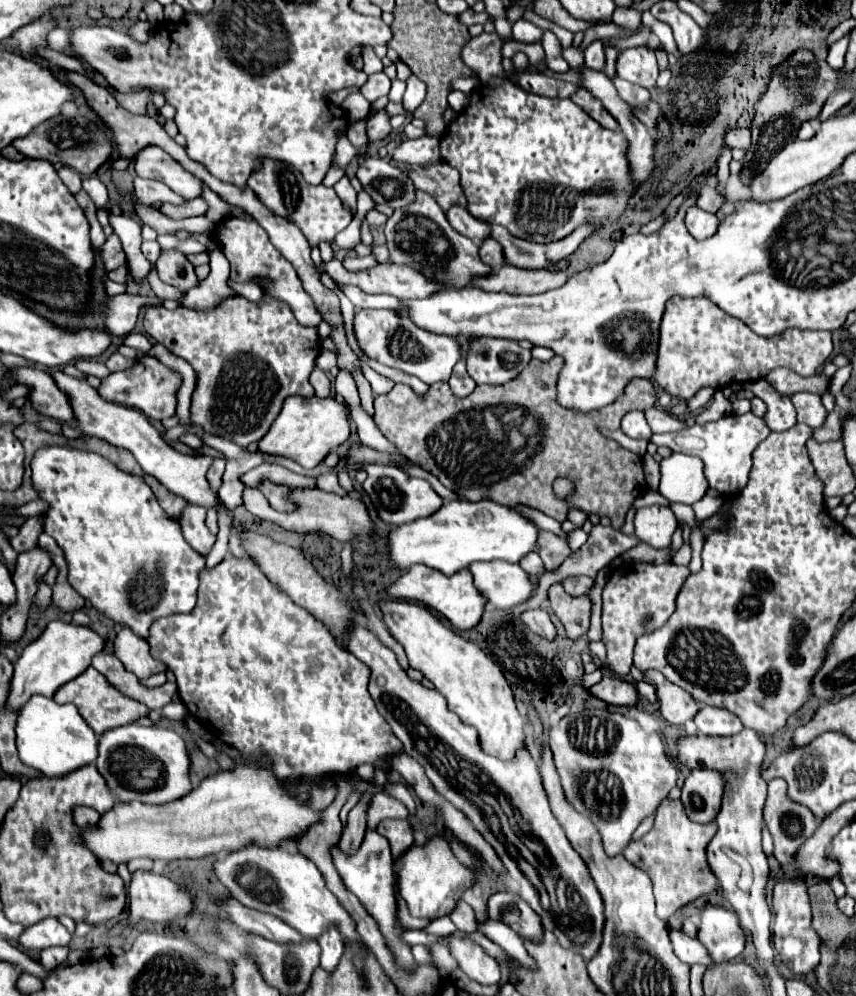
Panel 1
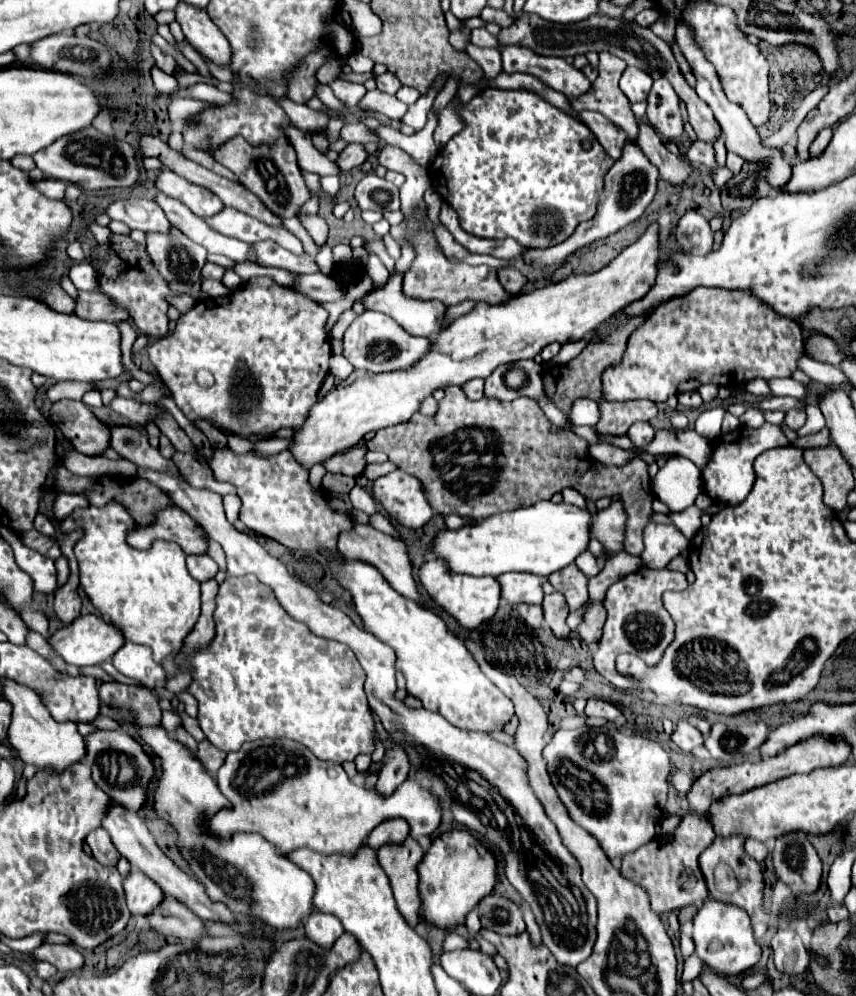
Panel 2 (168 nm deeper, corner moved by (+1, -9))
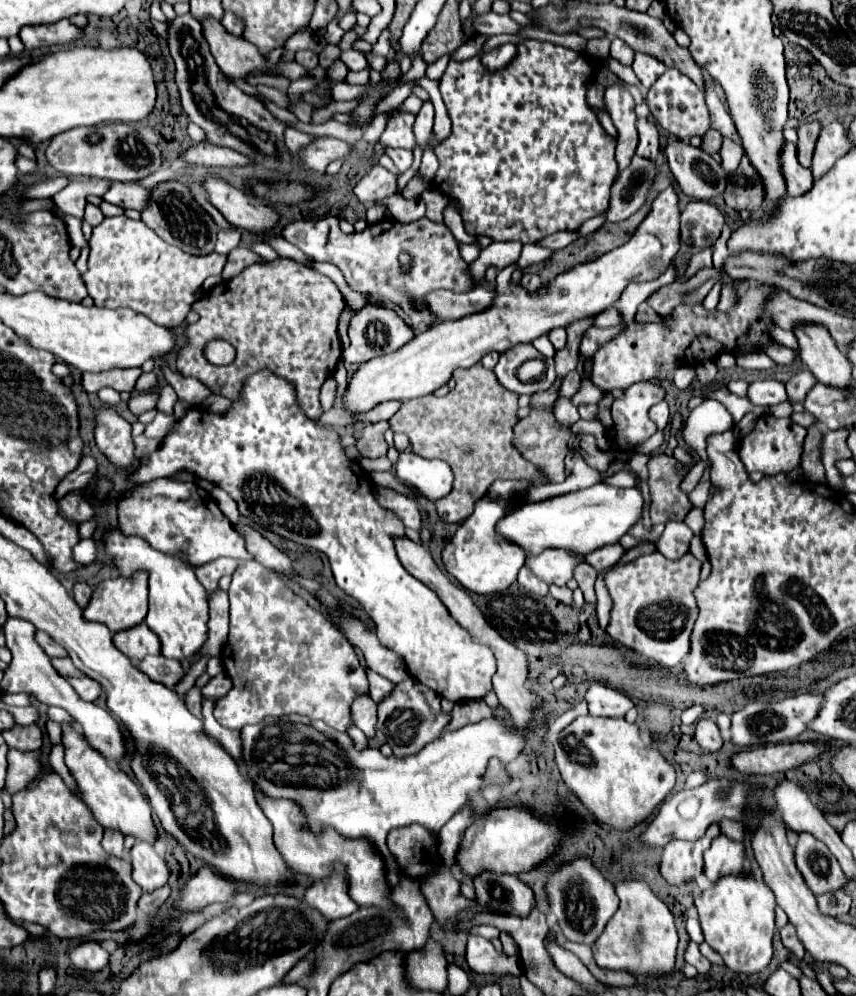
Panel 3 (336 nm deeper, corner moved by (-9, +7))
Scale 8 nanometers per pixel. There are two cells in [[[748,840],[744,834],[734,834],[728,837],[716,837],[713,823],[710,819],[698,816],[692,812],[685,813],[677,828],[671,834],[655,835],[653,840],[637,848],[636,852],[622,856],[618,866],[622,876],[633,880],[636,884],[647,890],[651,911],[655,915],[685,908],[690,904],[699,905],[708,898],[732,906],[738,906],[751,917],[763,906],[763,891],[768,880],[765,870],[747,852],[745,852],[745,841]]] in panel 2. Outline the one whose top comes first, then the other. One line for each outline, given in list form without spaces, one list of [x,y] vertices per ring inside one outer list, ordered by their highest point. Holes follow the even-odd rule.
[[[688,812],[671,834],[656,834],[653,840],[637,848],[636,852],[622,856],[618,866],[622,876],[647,890],[651,911],[655,915],[676,911],[690,904],[699,905],[710,897],[699,867],[699,856],[715,839],[716,833],[710,819]]]
[[[734,834],[728,837],[716,837],[713,843],[699,856],[699,867],[707,883],[710,899],[732,906],[738,906],[751,917],[763,906],[763,891],[768,880],[765,870],[747,852],[745,852],[744,834]]]

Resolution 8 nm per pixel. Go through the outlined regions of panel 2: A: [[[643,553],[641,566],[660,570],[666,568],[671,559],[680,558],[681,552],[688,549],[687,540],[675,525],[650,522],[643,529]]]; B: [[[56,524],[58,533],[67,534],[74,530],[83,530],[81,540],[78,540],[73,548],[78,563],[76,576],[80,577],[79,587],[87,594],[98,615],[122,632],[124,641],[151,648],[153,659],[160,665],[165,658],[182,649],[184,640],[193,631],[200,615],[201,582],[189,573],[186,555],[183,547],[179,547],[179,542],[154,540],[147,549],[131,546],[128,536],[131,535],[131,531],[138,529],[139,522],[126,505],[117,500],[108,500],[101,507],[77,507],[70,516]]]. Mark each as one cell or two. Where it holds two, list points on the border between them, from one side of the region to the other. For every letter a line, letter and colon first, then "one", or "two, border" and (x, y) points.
A: one
B: one

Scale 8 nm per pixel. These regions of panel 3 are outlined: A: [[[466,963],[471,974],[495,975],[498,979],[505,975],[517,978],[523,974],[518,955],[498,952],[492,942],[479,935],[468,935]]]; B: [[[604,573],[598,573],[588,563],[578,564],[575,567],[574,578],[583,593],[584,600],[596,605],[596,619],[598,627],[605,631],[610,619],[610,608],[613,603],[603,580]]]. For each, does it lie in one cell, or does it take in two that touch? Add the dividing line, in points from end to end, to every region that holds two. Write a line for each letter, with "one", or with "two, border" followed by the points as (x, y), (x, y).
A: one
B: two, border (598, 573), (593, 584), (596, 604)

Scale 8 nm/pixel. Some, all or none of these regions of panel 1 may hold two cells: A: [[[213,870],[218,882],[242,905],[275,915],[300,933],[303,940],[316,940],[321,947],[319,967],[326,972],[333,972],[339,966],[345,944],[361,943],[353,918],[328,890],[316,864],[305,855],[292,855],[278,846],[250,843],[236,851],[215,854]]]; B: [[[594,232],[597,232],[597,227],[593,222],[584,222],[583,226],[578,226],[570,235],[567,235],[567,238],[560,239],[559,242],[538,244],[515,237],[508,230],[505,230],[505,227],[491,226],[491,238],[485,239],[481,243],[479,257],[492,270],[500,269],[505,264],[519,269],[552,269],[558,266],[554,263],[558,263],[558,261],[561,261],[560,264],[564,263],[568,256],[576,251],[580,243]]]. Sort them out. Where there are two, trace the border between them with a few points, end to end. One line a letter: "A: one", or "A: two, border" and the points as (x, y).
A: two, border (316, 939), (333, 922), (339, 928), (340, 937), (344, 944)
B: two, border (490, 238), (493, 238), (501, 246), (505, 263)

